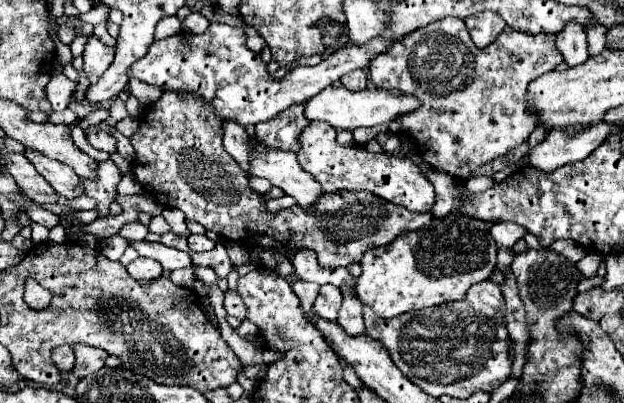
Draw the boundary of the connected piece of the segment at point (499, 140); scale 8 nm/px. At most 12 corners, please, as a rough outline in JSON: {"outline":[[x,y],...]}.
{"outline":[[447,16],[369,62],[419,100],[395,120],[435,170],[467,180],[537,128],[553,34],[507,26],[481,50]]}

